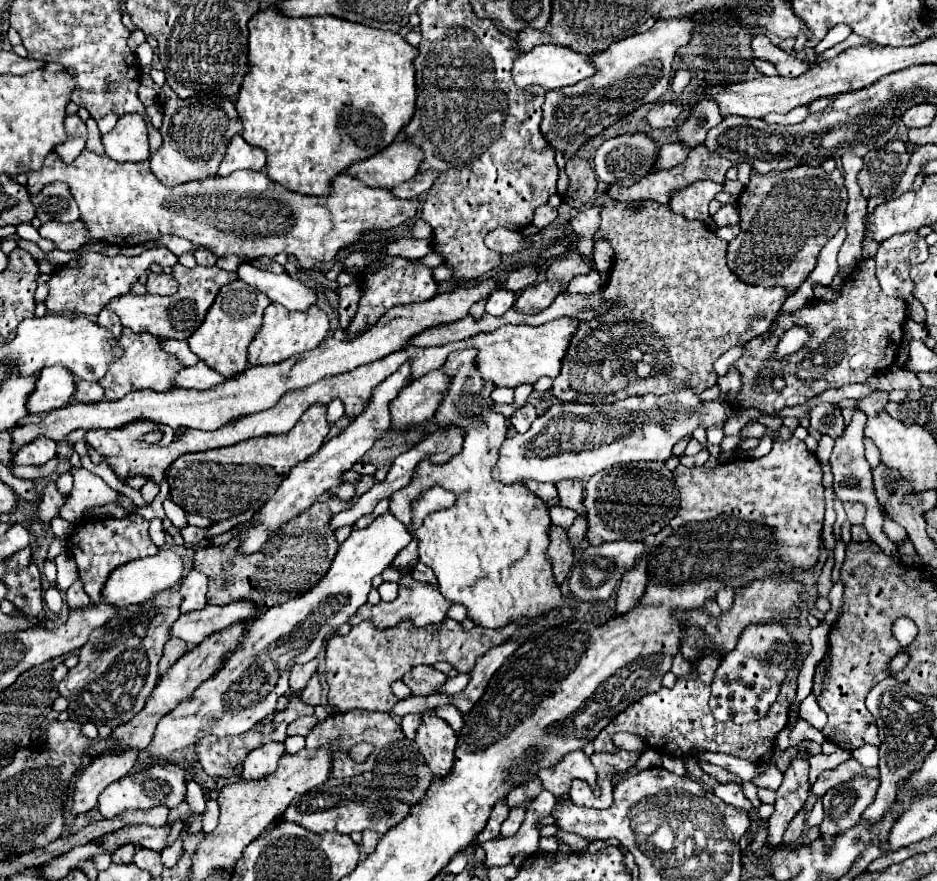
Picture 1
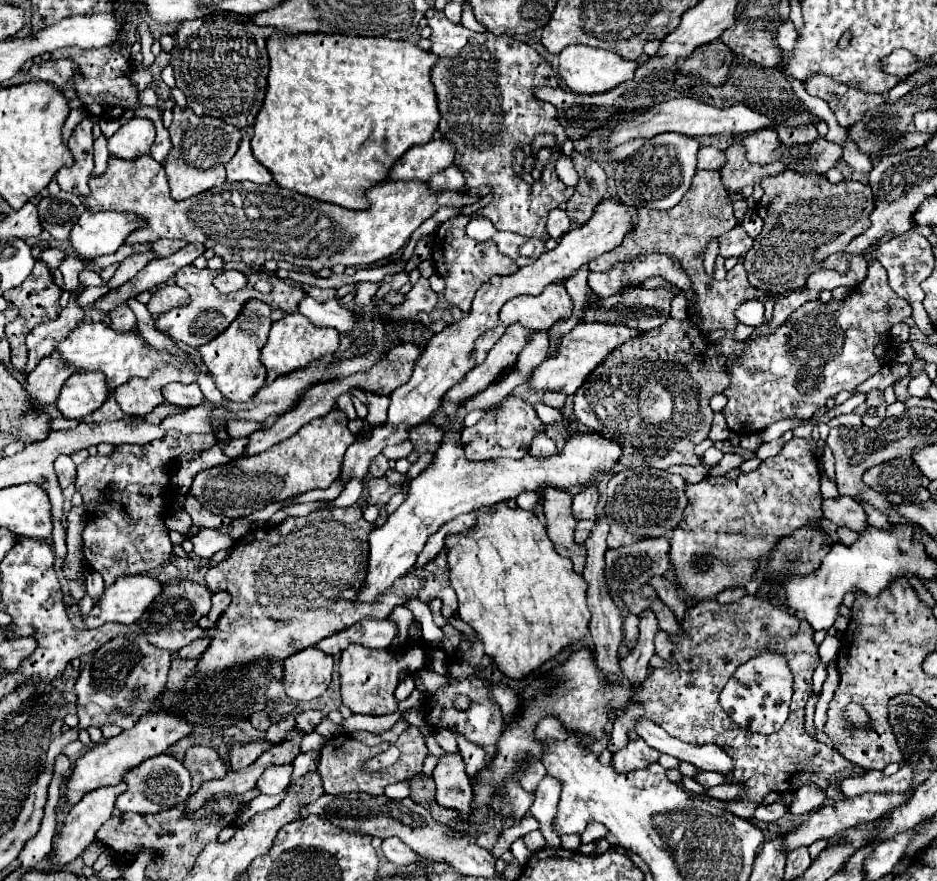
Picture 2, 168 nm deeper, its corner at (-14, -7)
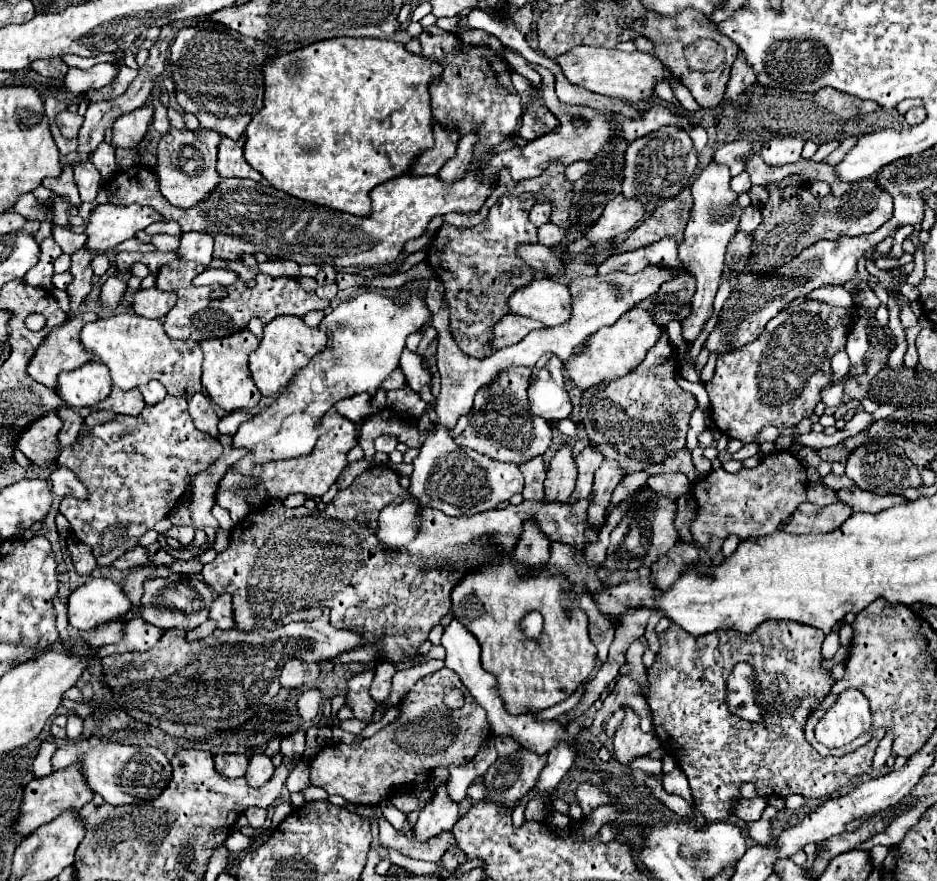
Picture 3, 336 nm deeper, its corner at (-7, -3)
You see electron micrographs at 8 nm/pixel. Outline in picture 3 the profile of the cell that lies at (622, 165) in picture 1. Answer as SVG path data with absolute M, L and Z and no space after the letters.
M661 127L643 139L635 139L627 147L623 171L623 197L639 199L639 203L653 207L659 201L679 195L689 183L697 165L697 153L687 131L679 127Z

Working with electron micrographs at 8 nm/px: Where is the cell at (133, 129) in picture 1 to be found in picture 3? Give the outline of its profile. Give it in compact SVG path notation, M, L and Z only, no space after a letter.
M143 105L131 113L121 115L113 125L113 145L121 149L135 149L151 123L153 105Z

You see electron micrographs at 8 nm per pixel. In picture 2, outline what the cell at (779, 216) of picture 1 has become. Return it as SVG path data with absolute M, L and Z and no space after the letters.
M786 171L786 175L776 175L774 179L764 179L764 195L756 207L758 215L764 219L764 229L754 237L754 247L744 257L744 269L748 273L750 285L774 293L784 293L788 289L802 287L808 279L806 271L810 263L820 263L822 259L842 251L854 237L862 235L870 227L870 213L874 209L874 195L866 183L860 181L842 181L832 185L824 175L816 171Z

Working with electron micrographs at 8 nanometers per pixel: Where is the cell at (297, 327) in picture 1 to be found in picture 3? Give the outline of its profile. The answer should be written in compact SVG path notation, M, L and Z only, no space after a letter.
M283 315L267 323L263 327L263 339L259 343L259 349L249 355L249 371L261 395L269 397L287 387L289 381L295 377L295 373L303 369L325 345L327 345L327 333L321 331L319 327L305 325L301 317Z

